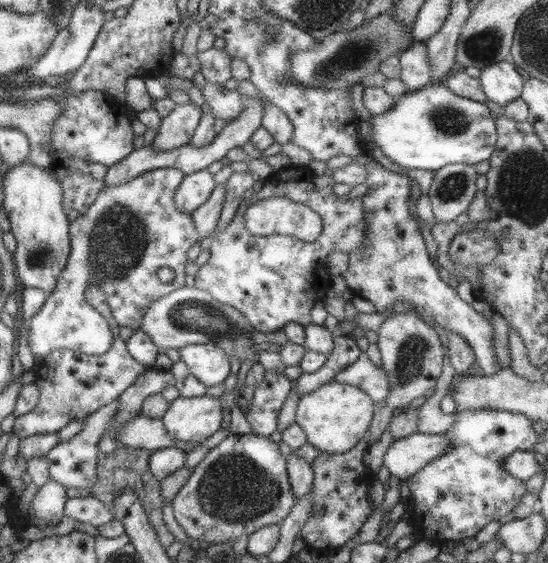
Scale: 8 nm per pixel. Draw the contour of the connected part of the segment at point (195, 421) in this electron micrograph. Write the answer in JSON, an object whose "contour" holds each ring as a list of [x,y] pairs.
{"contour":[[[207,394],[172,400],[160,417],[165,432],[183,444],[202,442],[219,430],[223,417],[221,399]]]}

